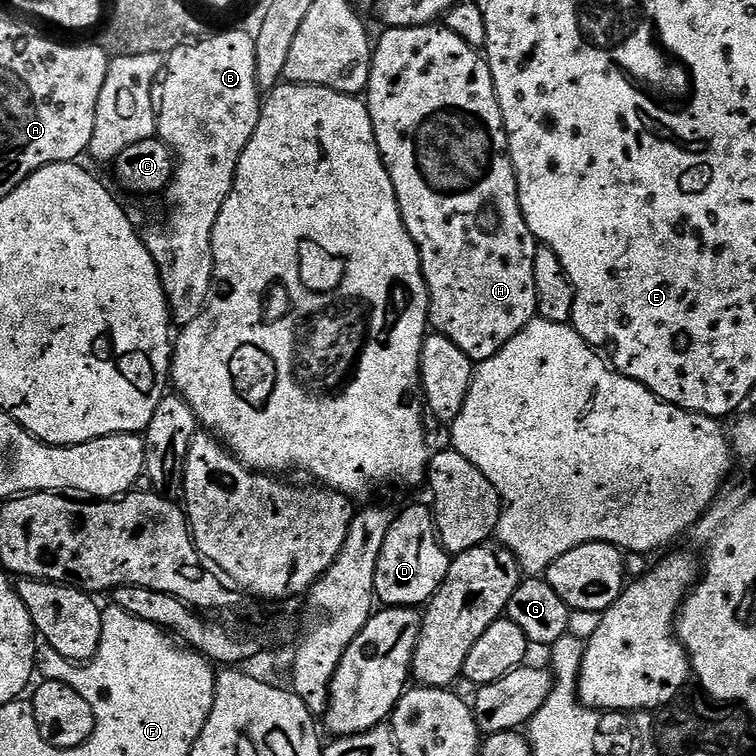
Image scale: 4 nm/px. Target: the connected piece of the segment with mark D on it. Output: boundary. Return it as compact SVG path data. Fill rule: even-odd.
M408 508L386 530L374 574L375 599L390 608L427 605L438 586L442 586L449 563L450 553L437 536L433 513L429 509Z

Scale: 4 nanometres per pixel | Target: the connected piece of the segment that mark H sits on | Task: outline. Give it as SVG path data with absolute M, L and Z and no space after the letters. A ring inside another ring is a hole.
M433 22L413 28L385 27L383 31L380 41L377 39L372 49L372 69L366 89L366 103L380 157L390 174L390 182L394 182L394 194L398 198L402 222L420 255L420 273L424 276L424 285L427 288L428 319L431 327L439 335L450 338L450 342L454 342L454 346L458 346L458 350L462 350L462 354L466 354L472 361L494 358L494 354L498 354L498 350L502 350L502 346L506 346L506 342L510 342L510 338L519 334L537 315L536 287L532 273L534 241L526 226L522 206L518 202L518 182L516 172L512 168L512 159L508 157L508 135L494 90L494 78L488 69L487 59L477 49L462 42L462 38L454 34L454 30L439 23ZM491 204L492 212L496 215L496 225L487 232L480 225L480 212L486 211Z

